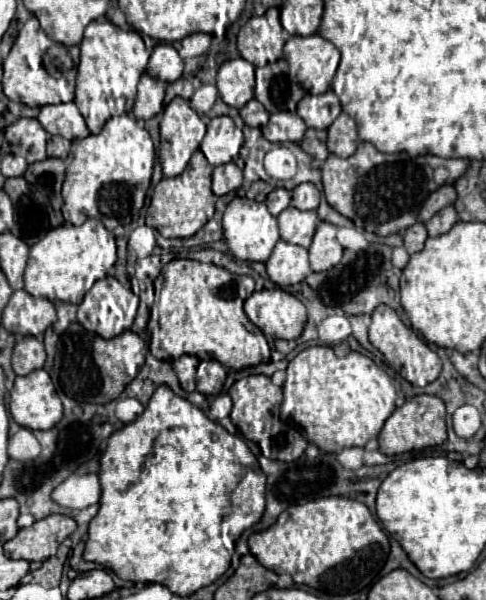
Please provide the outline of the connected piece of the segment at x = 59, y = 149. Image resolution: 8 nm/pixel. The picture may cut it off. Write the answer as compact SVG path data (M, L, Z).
M49 137L49 147L47 147L47 157L57 157L57 159L65 159L69 153L71 141L67 141L65 137Z

